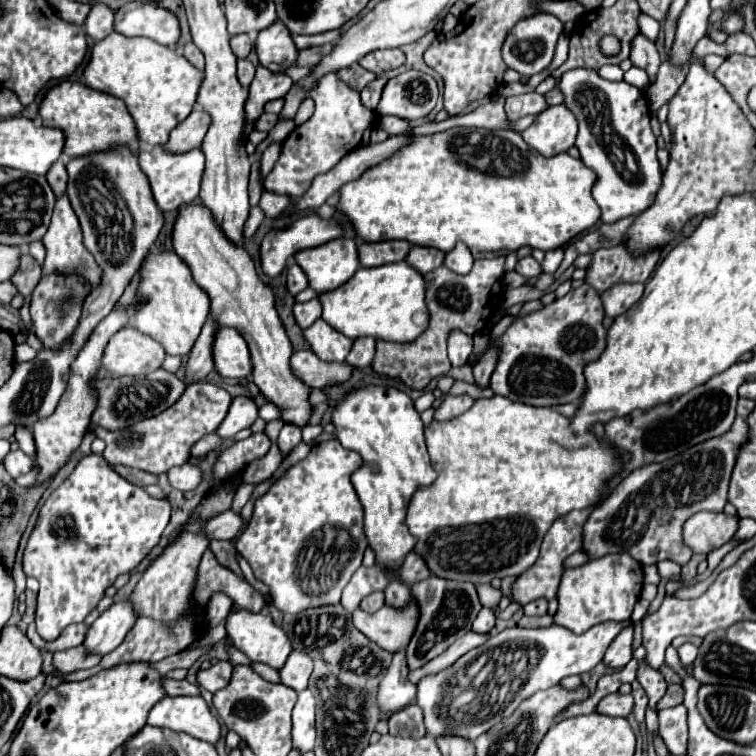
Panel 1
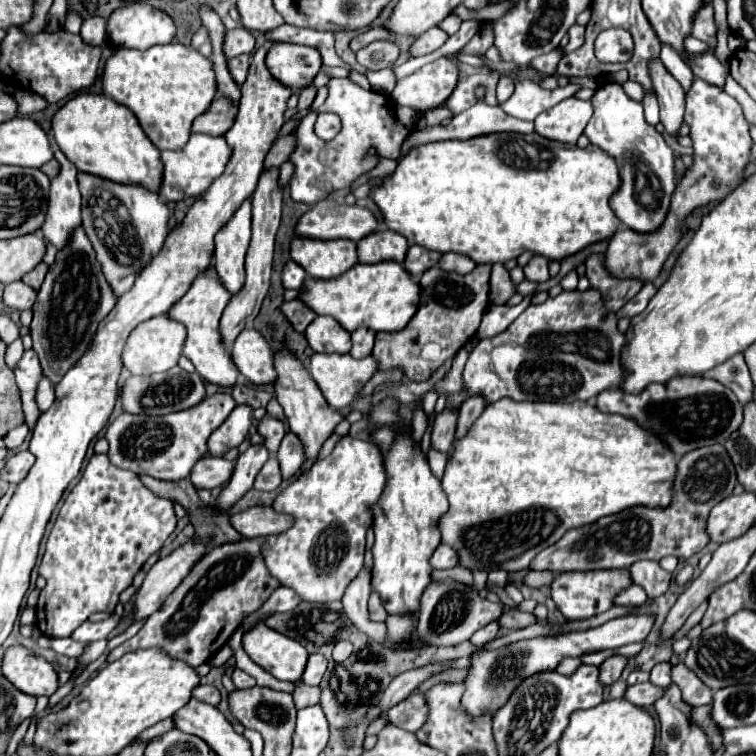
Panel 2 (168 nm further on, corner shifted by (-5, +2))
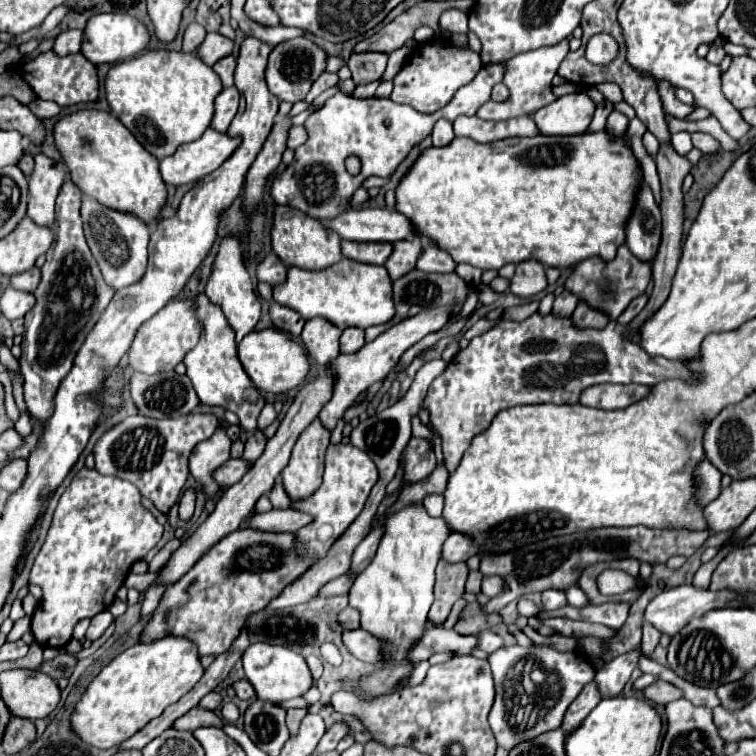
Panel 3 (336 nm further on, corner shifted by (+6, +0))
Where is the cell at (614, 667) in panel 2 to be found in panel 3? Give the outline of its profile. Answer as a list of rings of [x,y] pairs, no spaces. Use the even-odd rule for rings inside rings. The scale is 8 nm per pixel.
[[[588,683],[582,693],[572,701],[572,707],[568,707],[568,715],[564,715],[564,727],[562,731],[566,735],[570,735],[572,731],[576,731],[576,727],[580,727],[580,723],[588,717],[588,713],[600,703],[600,695],[596,691],[594,683]]]

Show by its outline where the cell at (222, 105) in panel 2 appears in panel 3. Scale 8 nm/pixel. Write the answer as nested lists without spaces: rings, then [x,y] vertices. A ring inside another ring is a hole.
[[[228,87],[224,89],[218,97],[216,97],[216,113],[212,119],[212,129],[216,131],[226,131],[228,125],[232,123],[236,111],[238,111],[238,103],[240,103],[240,93],[236,87]]]

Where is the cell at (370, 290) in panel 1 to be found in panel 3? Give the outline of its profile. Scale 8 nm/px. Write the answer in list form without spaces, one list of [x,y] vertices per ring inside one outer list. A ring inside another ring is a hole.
[[[342,259],[324,271],[304,271],[300,267],[288,267],[284,283],[272,287],[272,299],[284,307],[298,311],[304,319],[324,317],[336,327],[372,327],[392,319],[392,281],[386,267],[366,265],[352,259]]]

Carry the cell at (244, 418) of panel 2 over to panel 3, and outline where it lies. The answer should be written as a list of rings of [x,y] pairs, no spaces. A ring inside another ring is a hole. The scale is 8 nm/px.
[[[216,429],[216,433],[210,439],[198,443],[190,455],[190,475],[196,483],[200,483],[200,489],[206,499],[214,497],[220,489],[212,475],[216,467],[230,459],[230,445],[232,441],[226,437],[224,429]]]

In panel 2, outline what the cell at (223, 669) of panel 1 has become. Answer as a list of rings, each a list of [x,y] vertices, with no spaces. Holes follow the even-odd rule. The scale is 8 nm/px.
[[[235,667],[235,671],[233,671],[231,679],[233,679],[233,683],[235,683],[235,687],[237,687],[237,689],[249,689],[249,687],[253,687],[253,685],[255,685],[255,679],[253,679],[251,675],[247,675],[245,671],[237,669],[237,667]]]

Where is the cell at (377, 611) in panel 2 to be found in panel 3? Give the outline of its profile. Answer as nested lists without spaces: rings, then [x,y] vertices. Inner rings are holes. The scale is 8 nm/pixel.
[[[346,607],[338,613],[338,623],[344,627],[344,629],[358,629],[360,627],[360,613],[354,611],[352,607]]]

